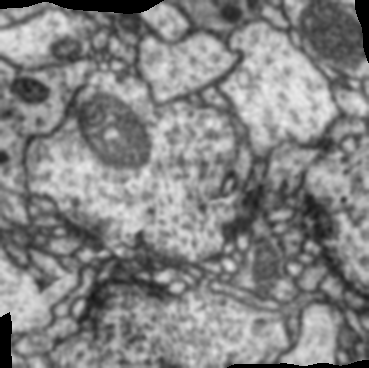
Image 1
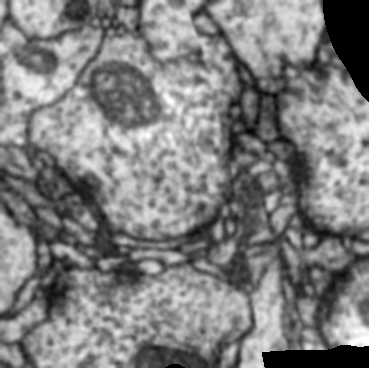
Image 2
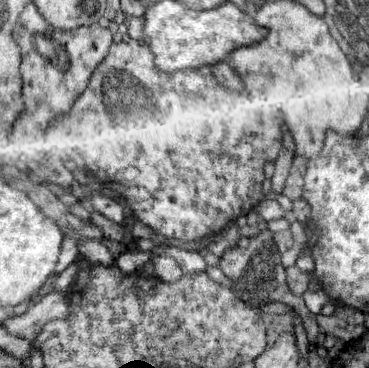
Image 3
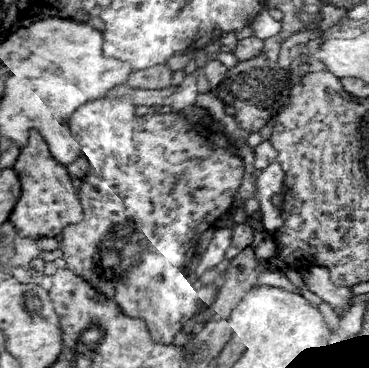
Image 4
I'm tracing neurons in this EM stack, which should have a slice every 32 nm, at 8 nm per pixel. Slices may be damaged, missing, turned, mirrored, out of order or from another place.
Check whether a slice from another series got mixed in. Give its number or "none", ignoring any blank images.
none

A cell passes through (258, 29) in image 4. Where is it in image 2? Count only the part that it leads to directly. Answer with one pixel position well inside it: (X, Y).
(296, 236)

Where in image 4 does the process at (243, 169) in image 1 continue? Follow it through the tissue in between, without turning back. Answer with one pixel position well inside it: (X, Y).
(184, 96)

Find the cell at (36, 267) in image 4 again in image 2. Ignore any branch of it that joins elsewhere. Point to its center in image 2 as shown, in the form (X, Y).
(105, 8)

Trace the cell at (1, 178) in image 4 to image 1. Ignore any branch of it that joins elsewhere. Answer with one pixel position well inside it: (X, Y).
(168, 21)

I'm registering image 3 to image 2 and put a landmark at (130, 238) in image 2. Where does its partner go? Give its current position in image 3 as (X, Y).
(152, 231)

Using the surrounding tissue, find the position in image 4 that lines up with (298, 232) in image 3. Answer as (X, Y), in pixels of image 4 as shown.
(202, 57)

